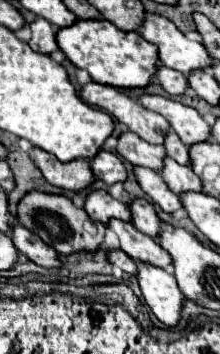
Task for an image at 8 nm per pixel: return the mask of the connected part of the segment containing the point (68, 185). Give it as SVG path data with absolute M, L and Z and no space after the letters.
M33 147L29 151L31 159L35 159L35 165L43 173L43 177L57 187L81 191L93 181L93 173L89 169L89 163L85 159L73 159L71 163L59 163L53 155L47 155L43 149Z

